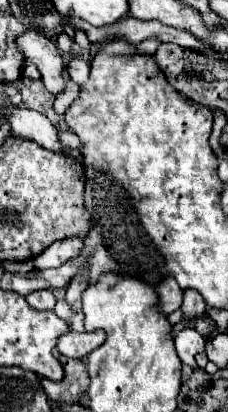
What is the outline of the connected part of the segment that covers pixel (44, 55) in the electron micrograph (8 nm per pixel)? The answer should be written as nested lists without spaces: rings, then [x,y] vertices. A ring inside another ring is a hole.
[[[34,30],[18,36],[16,44],[18,44],[18,50],[24,54],[24,58],[28,62],[34,62],[36,68],[40,70],[44,86],[52,94],[62,92],[62,88],[64,88],[64,80],[60,76],[62,56],[60,56],[60,50],[56,48],[56,44],[48,36],[34,32]]]

